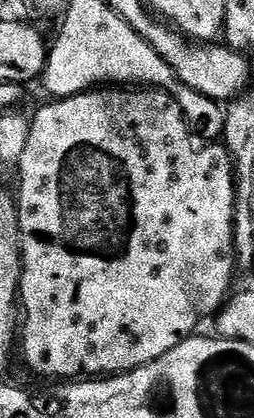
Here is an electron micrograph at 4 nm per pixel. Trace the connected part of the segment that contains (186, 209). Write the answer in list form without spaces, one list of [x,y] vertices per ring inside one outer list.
[[[93,89],[83,92],[81,95],[59,98],[57,101],[47,101],[42,108],[30,119],[30,132],[28,141],[24,145],[24,153],[16,164],[16,202],[18,205],[18,233],[22,240],[22,290],[20,292],[20,307],[24,312],[24,326],[20,331],[20,355],[26,358],[26,363],[38,375],[43,375],[49,381],[74,381],[79,377],[109,377],[120,375],[123,371],[131,371],[137,367],[148,365],[168,349],[176,349],[191,335],[199,330],[198,327],[206,318],[213,316],[221,308],[231,294],[230,286],[234,283],[234,271],[236,272],[236,256],[234,253],[234,206],[238,200],[238,194],[234,188],[234,162],[230,160],[230,152],[221,142],[206,142],[196,135],[186,124],[181,105],[177,103],[173,95],[163,89]]]

